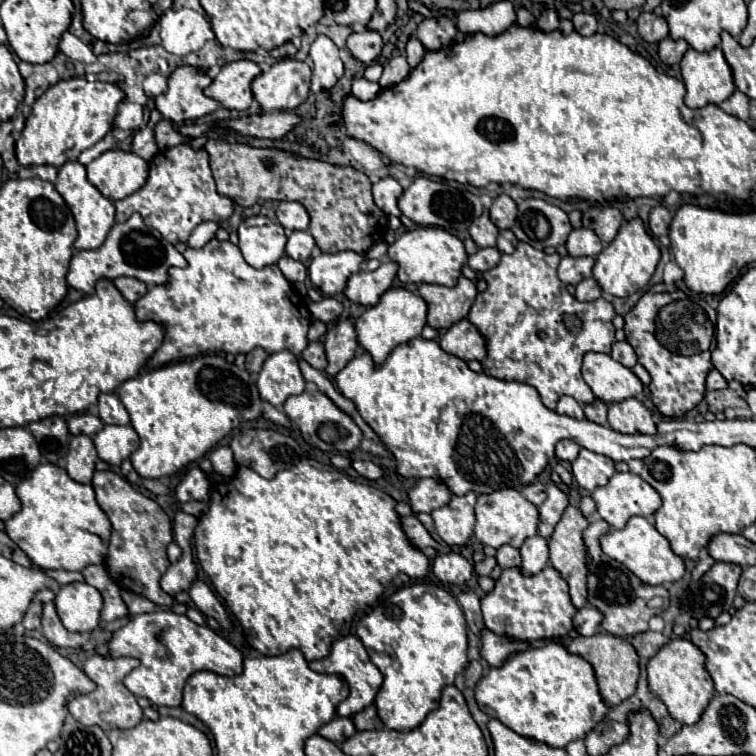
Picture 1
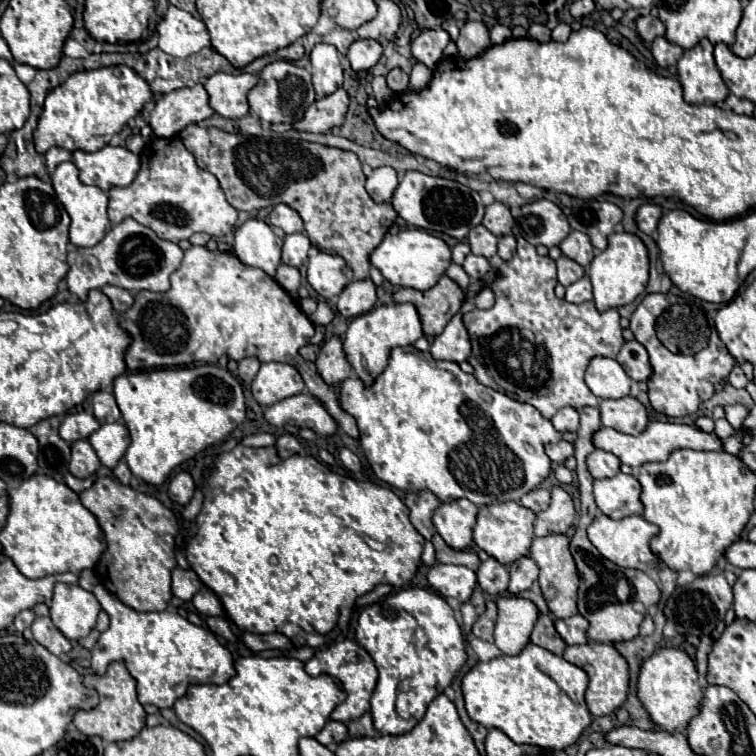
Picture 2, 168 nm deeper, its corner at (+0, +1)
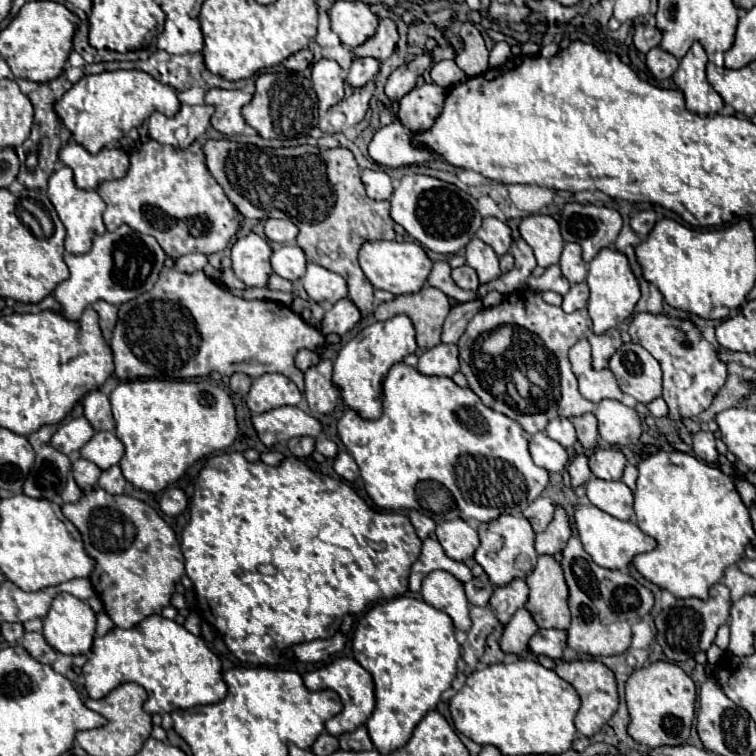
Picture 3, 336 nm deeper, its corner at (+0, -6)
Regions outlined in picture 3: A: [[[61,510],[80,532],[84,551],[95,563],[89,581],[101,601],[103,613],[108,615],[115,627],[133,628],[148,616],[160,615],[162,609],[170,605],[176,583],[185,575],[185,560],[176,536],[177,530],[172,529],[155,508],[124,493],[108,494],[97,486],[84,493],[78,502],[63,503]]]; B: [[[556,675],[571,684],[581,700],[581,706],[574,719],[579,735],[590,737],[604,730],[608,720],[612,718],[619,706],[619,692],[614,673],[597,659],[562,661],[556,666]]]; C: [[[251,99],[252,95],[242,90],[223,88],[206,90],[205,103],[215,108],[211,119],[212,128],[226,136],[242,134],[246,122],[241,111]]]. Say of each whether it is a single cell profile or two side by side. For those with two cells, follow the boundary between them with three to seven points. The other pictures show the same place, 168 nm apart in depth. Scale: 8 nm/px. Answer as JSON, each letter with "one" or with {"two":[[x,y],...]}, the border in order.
{"A":"one","B":"one","C":"one"}

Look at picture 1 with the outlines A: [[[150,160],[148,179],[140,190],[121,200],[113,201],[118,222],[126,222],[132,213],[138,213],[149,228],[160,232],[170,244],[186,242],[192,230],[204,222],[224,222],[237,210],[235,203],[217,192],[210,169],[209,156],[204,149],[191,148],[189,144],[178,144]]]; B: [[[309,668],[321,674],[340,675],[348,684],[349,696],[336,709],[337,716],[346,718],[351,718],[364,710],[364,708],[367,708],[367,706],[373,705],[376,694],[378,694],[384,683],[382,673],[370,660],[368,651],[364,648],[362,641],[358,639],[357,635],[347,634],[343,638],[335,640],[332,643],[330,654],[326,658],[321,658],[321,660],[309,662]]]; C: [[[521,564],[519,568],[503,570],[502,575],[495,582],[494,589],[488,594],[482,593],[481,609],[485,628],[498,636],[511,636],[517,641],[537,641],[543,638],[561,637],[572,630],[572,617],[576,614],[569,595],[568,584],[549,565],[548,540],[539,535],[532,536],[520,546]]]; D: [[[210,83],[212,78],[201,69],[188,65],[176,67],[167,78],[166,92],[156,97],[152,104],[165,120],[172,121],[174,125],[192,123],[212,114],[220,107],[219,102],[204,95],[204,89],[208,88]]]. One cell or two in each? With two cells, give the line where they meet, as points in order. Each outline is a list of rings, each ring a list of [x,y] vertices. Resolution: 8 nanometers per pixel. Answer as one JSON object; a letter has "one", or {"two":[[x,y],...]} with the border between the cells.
{"A":"one","B":"one","C":{"two":[[548,565],[537,573],[528,576],[525,576],[519,568]]},"D":"one"}

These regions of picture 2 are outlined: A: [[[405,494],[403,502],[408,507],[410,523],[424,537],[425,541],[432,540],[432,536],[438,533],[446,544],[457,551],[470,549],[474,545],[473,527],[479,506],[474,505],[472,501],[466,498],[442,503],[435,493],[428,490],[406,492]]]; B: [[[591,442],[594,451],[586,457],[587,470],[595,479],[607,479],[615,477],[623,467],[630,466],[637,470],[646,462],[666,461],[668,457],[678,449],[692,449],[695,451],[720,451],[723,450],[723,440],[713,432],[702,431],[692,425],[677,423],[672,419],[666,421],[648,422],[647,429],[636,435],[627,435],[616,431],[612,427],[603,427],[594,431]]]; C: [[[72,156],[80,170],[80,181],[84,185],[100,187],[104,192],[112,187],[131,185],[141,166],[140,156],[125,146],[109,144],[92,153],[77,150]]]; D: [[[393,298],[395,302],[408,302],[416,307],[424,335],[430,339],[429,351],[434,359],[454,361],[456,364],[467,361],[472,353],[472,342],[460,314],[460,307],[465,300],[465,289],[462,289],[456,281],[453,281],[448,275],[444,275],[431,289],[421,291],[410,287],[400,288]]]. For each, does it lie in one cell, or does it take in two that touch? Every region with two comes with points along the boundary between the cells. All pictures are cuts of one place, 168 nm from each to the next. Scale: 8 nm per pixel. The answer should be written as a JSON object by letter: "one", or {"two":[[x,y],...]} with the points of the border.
{"A":{"two":[[441,502],[431,517],[435,532]]},"B":{"two":[[594,448],[601,448],[611,452],[622,467]]},"C":"one","D":{"two":[[459,314],[456,314],[437,335],[430,339]]}}

